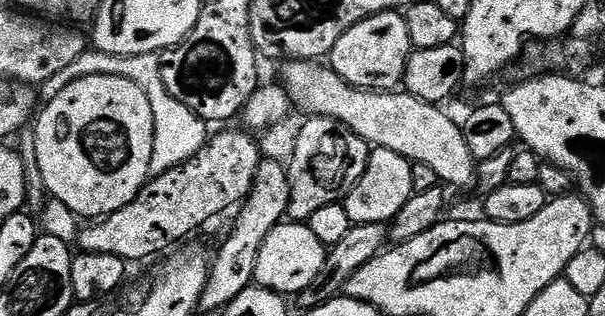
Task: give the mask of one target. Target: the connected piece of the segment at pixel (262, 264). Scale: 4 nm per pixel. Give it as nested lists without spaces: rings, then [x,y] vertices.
[[[282,222],[267,234],[263,246],[259,246],[259,258],[255,258],[255,274],[253,284],[259,288],[266,288],[280,296],[292,298],[299,290],[307,290],[319,270],[323,270],[327,246],[311,234],[308,223]]]

